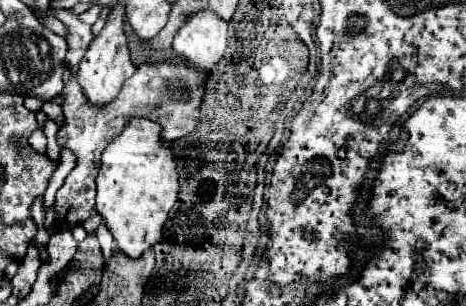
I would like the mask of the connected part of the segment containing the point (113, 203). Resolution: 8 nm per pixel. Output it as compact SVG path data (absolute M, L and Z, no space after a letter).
M131 119L123 133L107 145L101 157L101 167L97 175L97 211L105 219L105 227L111 231L117 247L129 257L139 259L143 251L151 249L163 239L163 225L169 219L169 211L177 201L179 175L173 165L171 149L165 147L159 139L161 127L149 119Z

